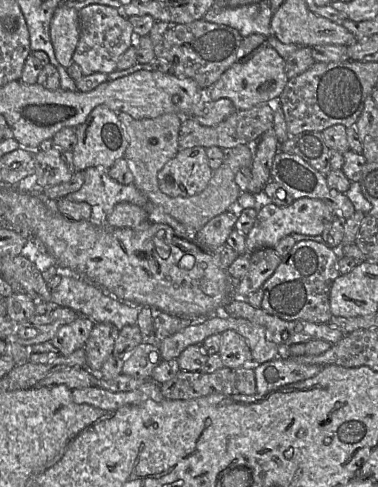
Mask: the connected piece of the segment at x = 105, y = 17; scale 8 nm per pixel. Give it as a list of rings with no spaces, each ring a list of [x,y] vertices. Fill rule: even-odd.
[[[101,4],[88,5],[78,11],[79,40],[72,61],[82,70],[83,76],[93,73],[110,74],[116,71],[120,57],[135,42],[132,26],[117,8]]]

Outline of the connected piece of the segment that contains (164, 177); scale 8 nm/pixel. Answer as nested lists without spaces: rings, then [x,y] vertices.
[[[204,147],[180,149],[158,173],[158,185],[160,190],[170,197],[188,197],[203,191],[211,180],[213,170],[209,166]]]

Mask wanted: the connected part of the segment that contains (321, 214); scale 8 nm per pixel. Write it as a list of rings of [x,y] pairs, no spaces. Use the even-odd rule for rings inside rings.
[[[301,198],[285,207],[276,206],[271,201],[264,201],[264,204],[257,211],[257,218],[254,226],[245,236],[246,254],[251,254],[261,248],[274,248],[281,239],[293,233],[322,236],[333,217],[334,214],[331,208],[323,201],[317,199]]]

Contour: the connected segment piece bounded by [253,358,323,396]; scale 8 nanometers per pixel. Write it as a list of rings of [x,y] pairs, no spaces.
[[[277,358],[262,364],[253,364],[256,394],[266,396],[288,384],[304,381],[318,374],[323,366],[305,365],[292,358]]]

